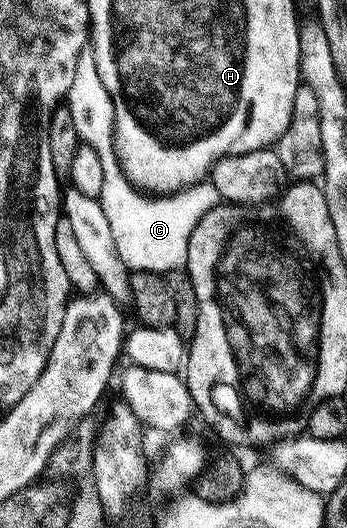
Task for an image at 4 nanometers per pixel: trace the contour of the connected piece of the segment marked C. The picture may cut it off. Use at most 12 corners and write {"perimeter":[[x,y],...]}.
{"perimeter":[[83,55],[68,106],[100,154],[100,199],[122,261],[181,269],[196,222],[220,202],[199,182],[159,198],[116,147],[114,103]]}

